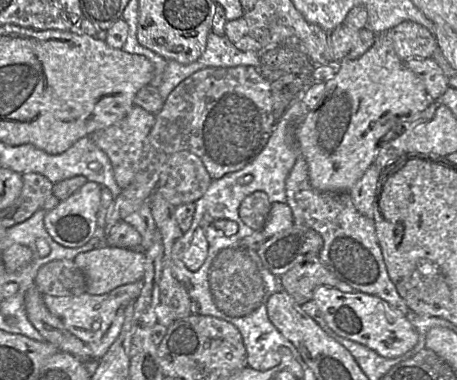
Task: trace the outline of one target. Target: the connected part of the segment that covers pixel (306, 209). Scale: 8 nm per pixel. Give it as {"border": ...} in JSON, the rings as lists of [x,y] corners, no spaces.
{"border":[[[302,155],[297,157],[287,177],[285,190],[294,224],[313,229],[321,235],[323,247],[318,258],[325,268],[355,291],[380,297],[391,308],[409,317],[411,312],[388,275],[374,222],[357,210],[349,193],[314,189],[307,161]]]}

